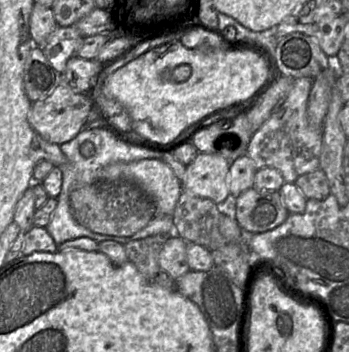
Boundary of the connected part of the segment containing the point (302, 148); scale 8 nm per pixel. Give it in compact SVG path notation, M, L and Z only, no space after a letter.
M295 78L293 85L278 109L253 133L244 154L248 155L257 169L277 169L285 182L294 183L303 174L320 168L322 128L313 128L307 117L307 101L313 79Z

